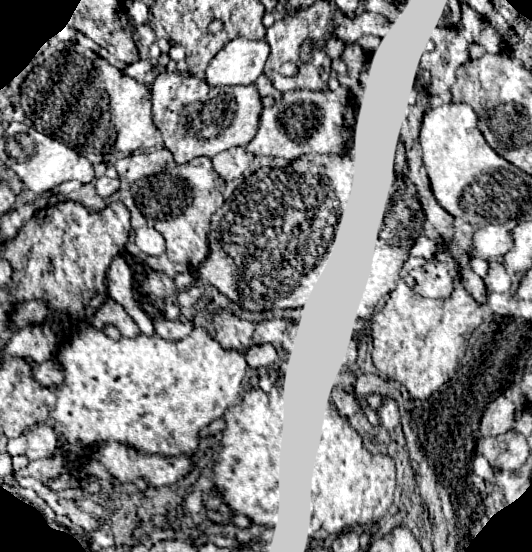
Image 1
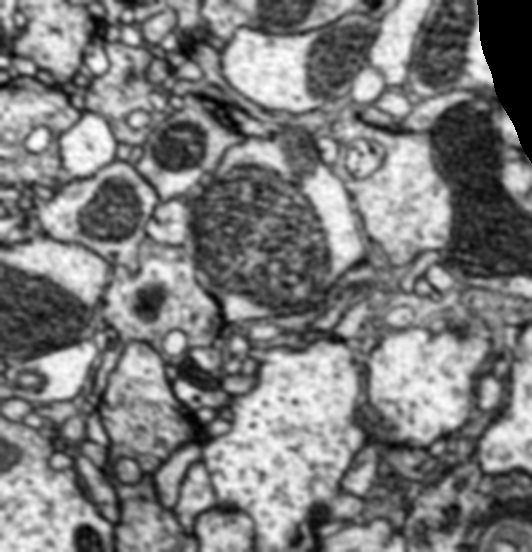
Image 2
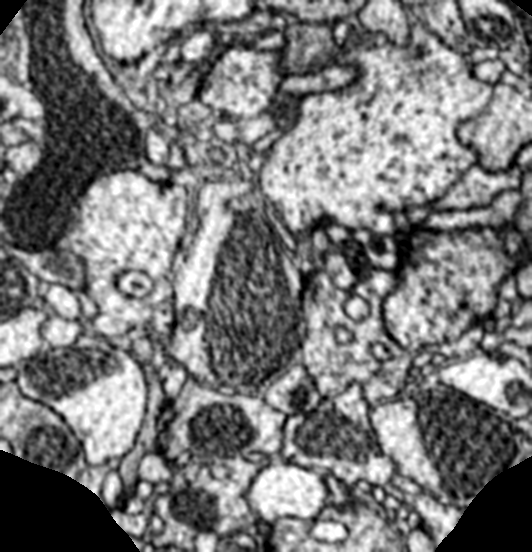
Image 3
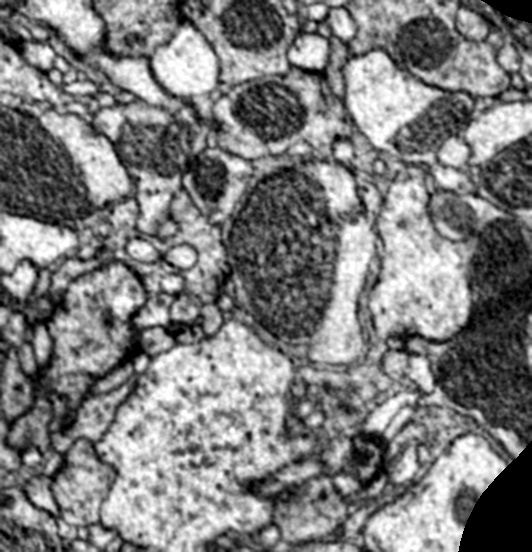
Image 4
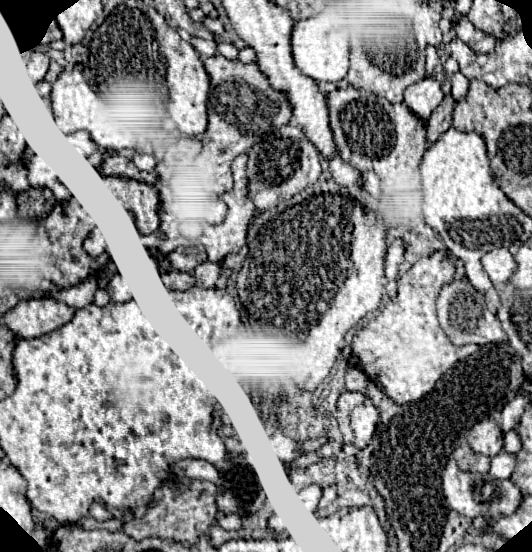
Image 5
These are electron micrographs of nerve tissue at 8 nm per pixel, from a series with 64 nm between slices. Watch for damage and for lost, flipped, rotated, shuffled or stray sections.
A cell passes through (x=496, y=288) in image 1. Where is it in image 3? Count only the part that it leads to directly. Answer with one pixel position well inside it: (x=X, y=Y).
(x=62, y=300)

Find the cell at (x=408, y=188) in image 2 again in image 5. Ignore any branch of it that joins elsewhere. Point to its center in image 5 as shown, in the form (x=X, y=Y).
(x=402, y=351)

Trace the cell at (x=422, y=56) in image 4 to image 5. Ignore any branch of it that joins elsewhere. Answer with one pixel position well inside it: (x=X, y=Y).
(x=521, y=128)

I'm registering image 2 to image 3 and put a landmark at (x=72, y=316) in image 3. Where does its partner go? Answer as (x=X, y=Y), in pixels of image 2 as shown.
(x=373, y=99)

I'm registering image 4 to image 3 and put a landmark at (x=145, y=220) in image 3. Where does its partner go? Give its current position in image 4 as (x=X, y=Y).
(x=412, y=296)

